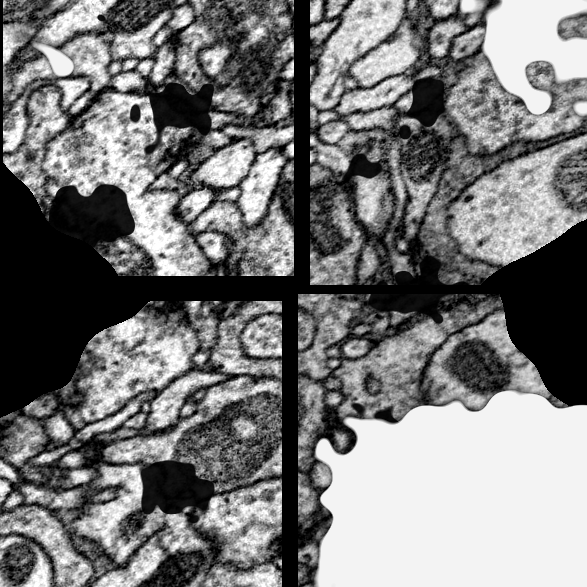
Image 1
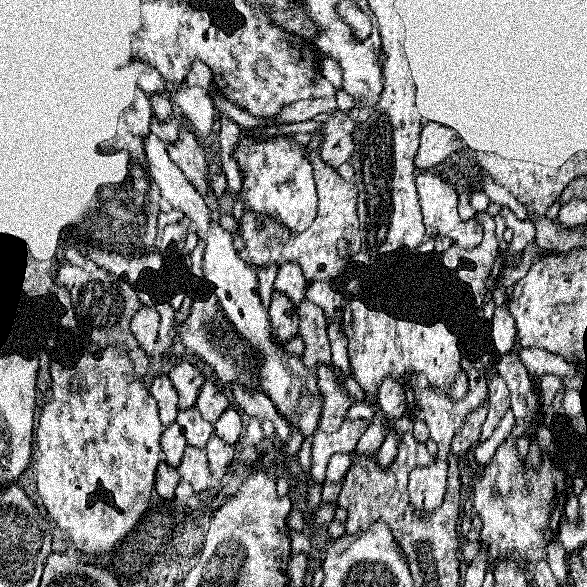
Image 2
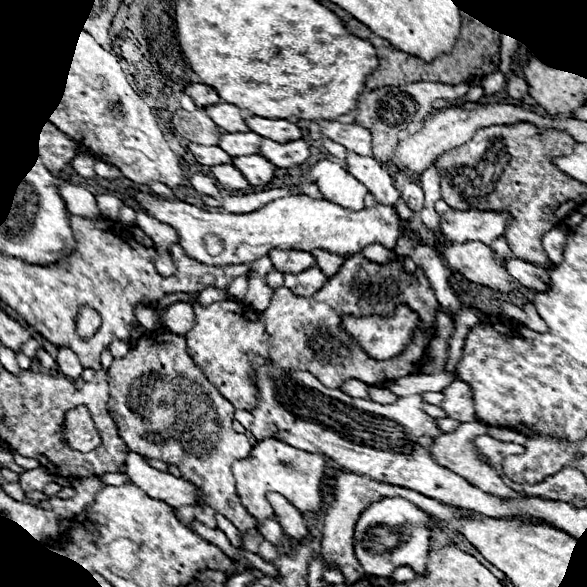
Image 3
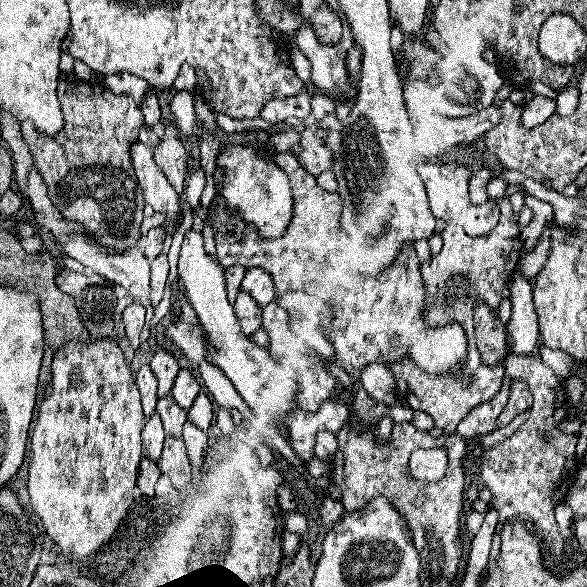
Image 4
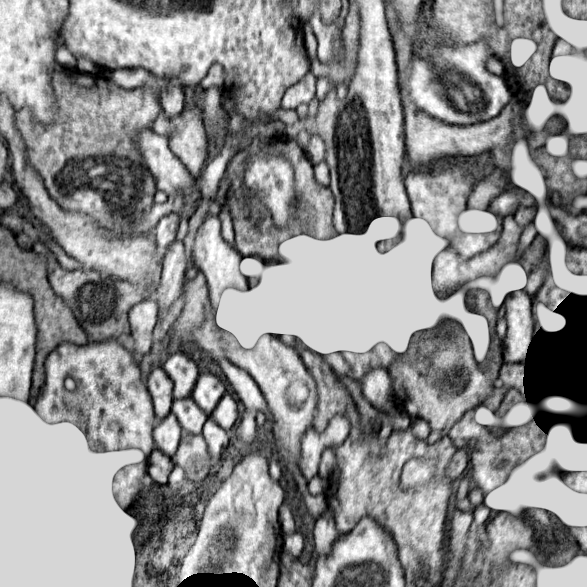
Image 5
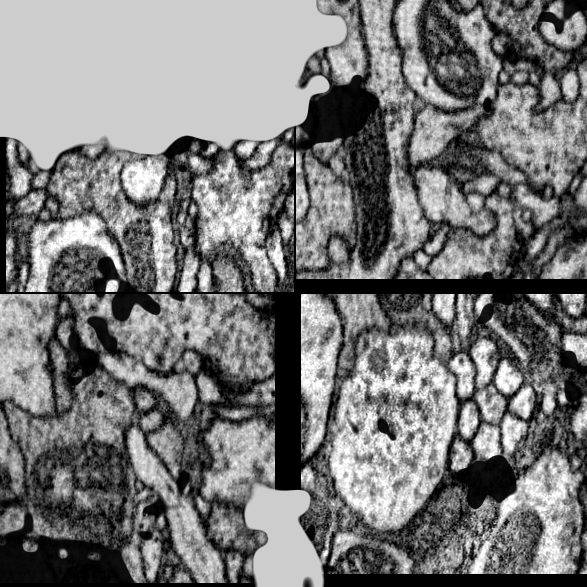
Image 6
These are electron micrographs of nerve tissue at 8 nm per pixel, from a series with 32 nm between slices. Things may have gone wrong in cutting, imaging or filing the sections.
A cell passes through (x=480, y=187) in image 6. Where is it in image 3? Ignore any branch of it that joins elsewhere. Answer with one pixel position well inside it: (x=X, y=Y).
(x=272, y=532)

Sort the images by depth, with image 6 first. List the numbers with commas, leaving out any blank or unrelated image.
6, 2, 4, 5, 3, 1

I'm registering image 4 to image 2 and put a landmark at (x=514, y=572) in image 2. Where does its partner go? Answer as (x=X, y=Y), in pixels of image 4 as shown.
(x=522, y=537)

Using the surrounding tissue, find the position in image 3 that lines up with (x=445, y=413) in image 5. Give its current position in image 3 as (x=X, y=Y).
(x=120, y=376)

